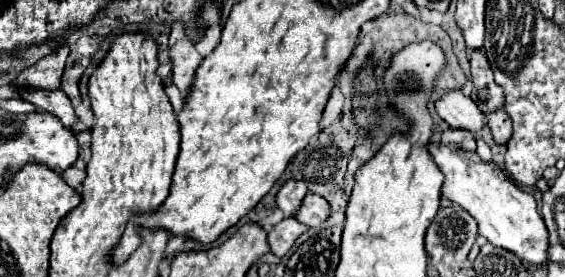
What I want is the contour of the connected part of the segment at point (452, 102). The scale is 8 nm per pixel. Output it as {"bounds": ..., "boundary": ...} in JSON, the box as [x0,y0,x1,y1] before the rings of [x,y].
{"bounds":[435,90,485,134],"boundary":[[[453,90],[441,96],[435,102],[435,108],[437,108],[437,114],[451,128],[461,128],[461,130],[479,134],[485,126],[485,114],[481,114],[479,106],[459,90]]]}

